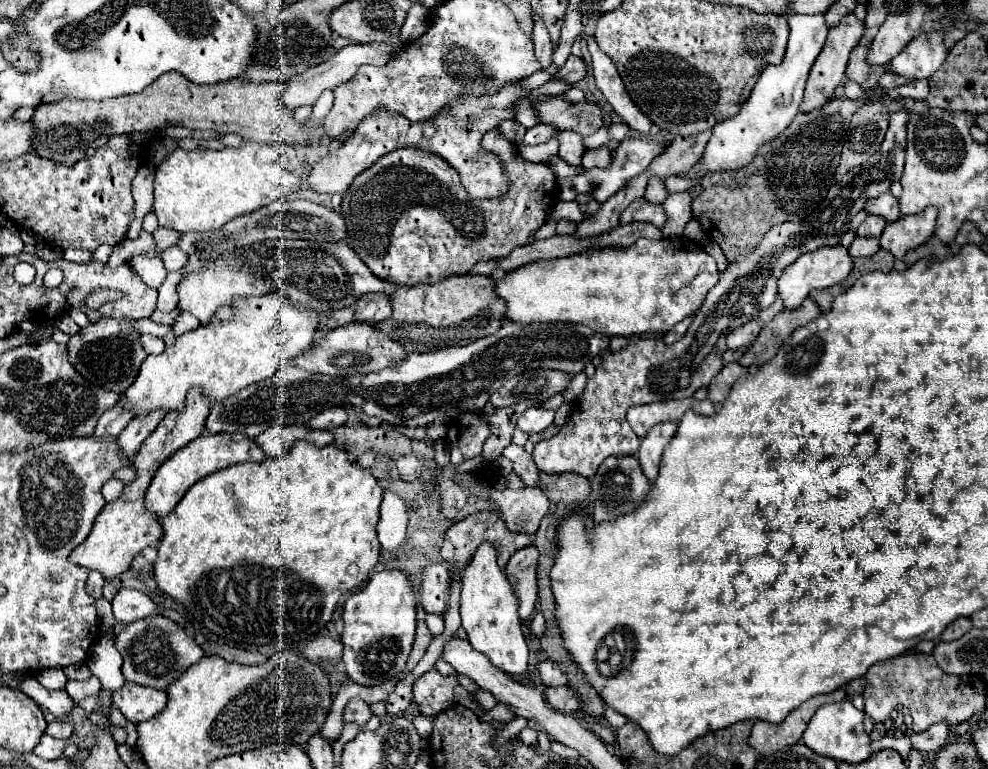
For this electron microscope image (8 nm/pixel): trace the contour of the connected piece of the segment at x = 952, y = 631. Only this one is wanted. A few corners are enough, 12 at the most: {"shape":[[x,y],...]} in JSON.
{"shape":[[958,617],[942,633],[942,641],[960,639],[972,629],[968,617]]}

